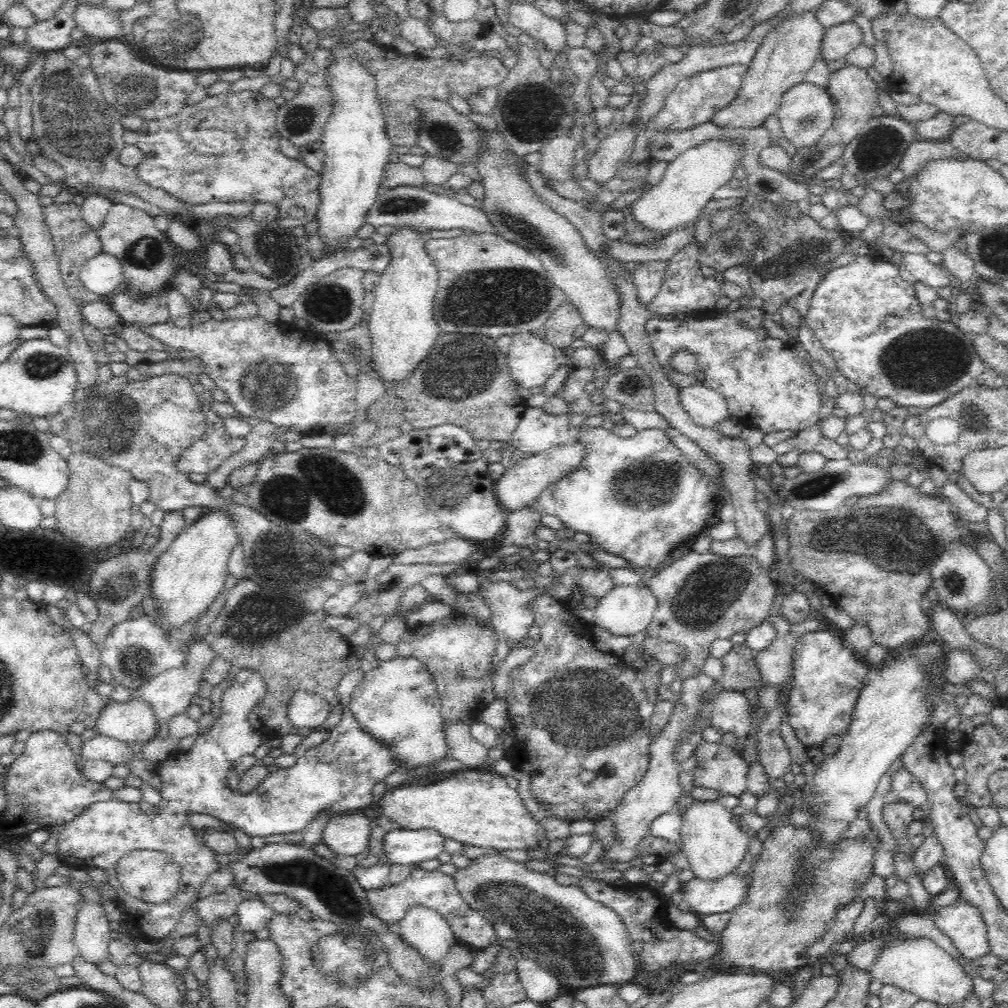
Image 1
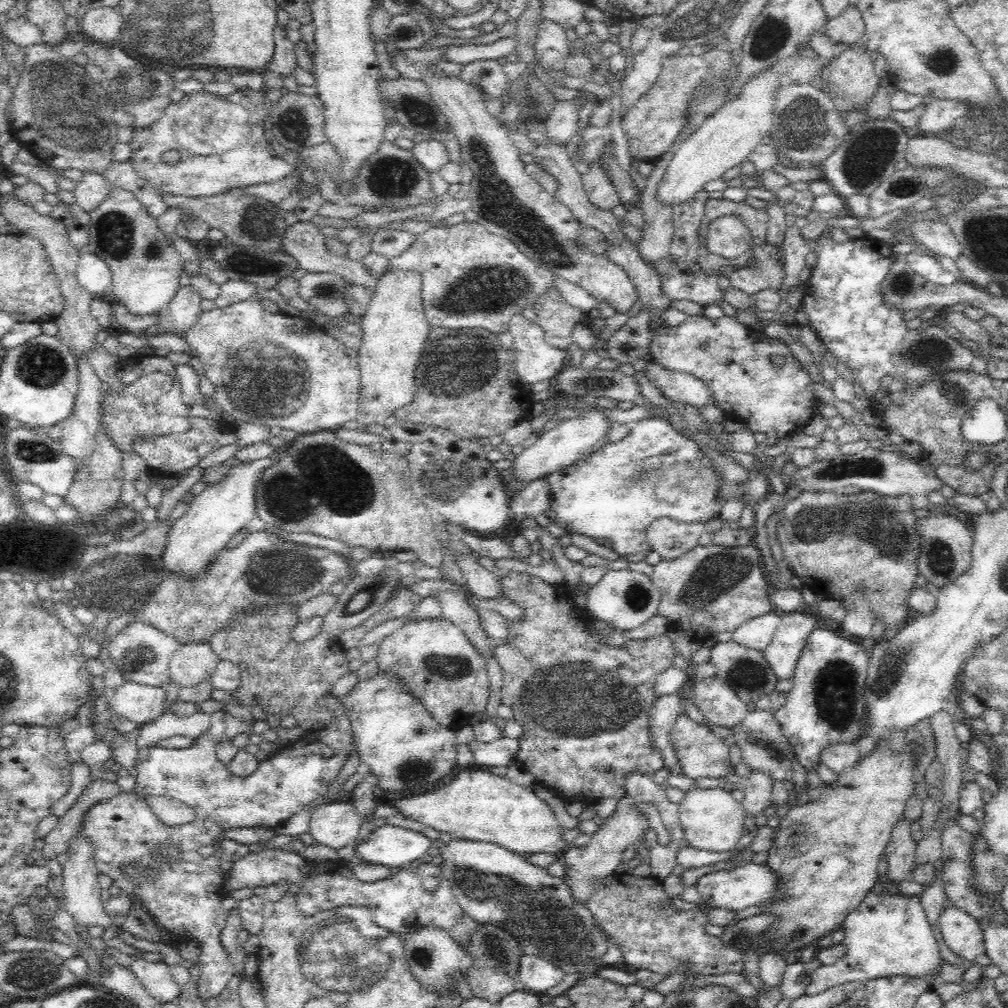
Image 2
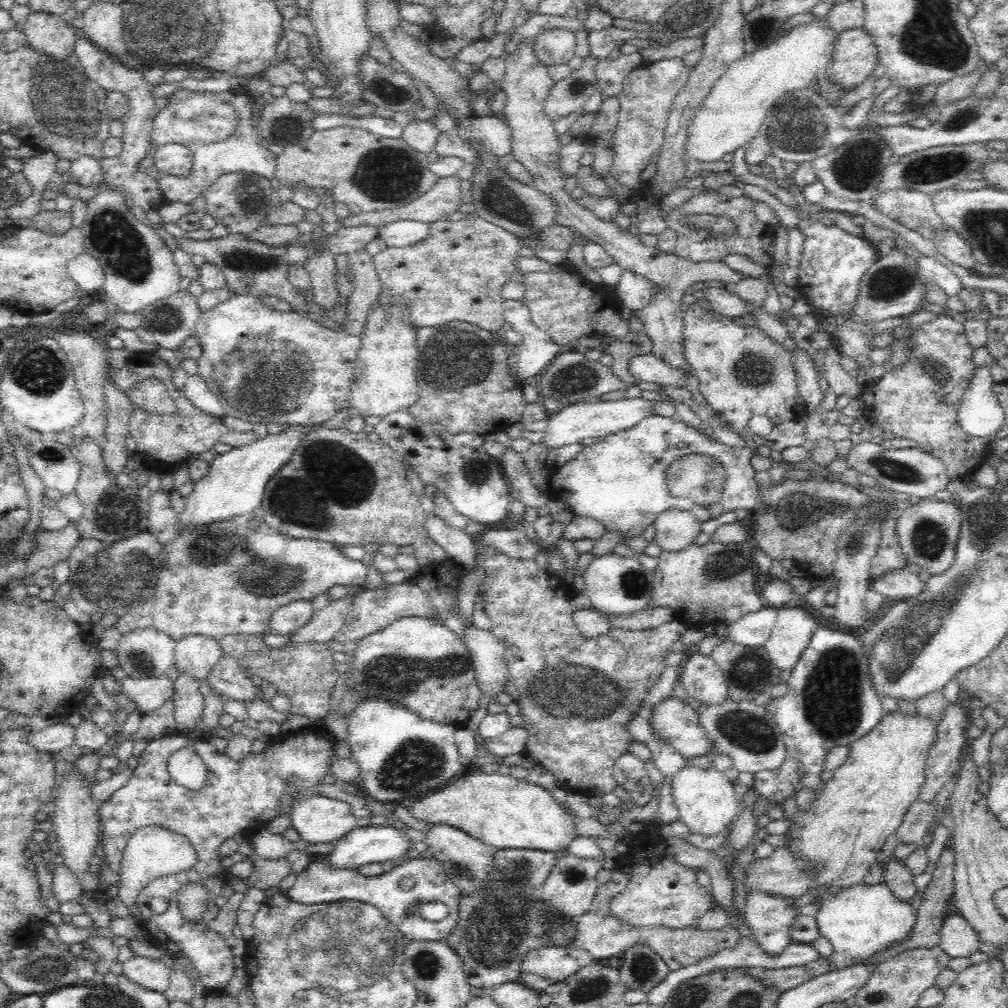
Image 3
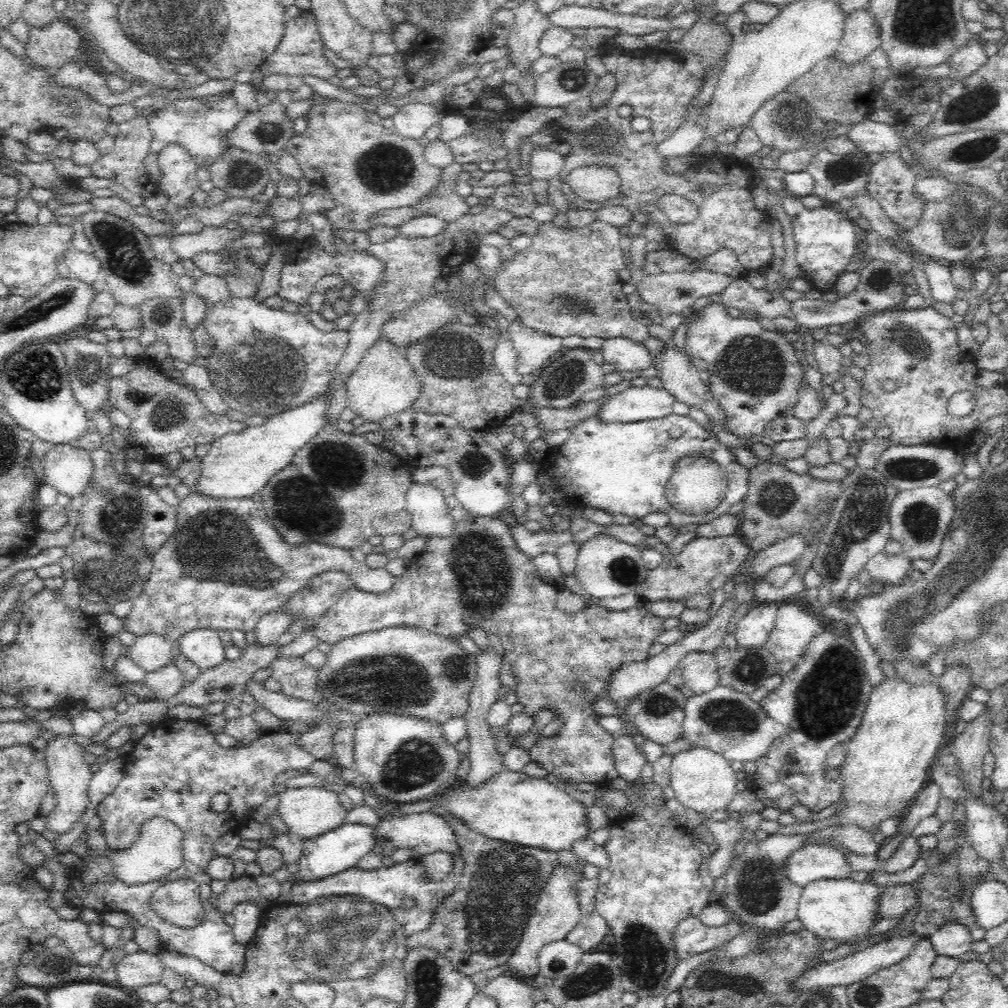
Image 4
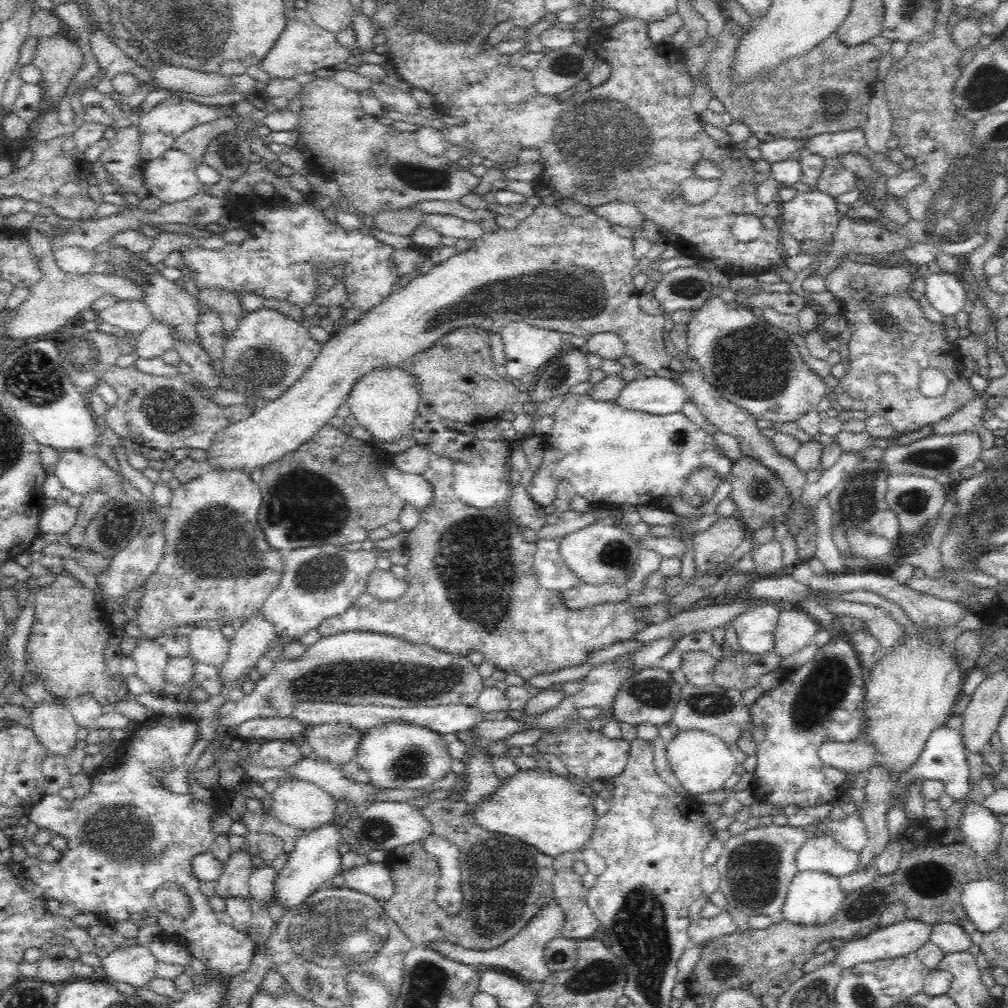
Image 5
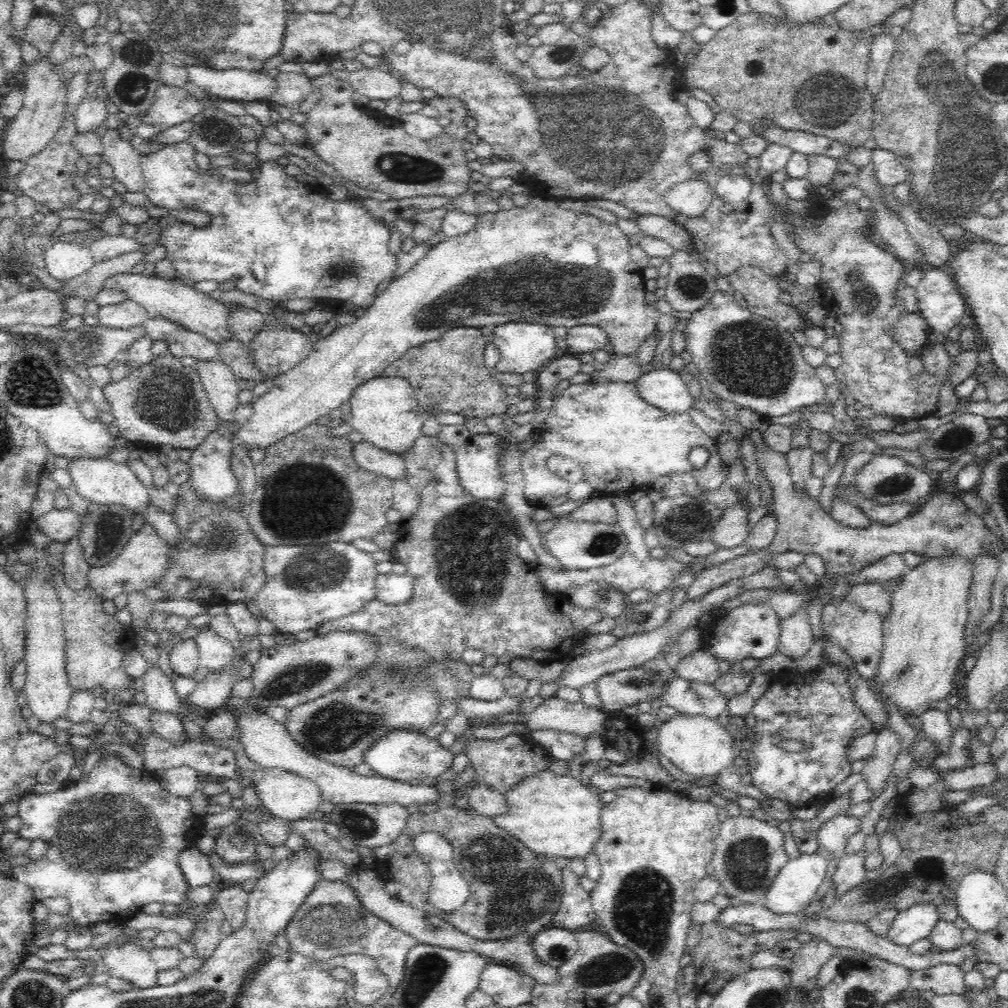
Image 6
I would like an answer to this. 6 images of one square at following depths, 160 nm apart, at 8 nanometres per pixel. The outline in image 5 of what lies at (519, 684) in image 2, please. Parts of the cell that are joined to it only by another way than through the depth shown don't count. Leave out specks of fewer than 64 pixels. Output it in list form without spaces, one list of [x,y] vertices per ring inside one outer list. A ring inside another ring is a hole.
[[[413,445],[397,454],[394,464],[400,472],[424,477],[433,486],[435,498],[433,505],[421,514],[416,528],[408,532],[403,545],[408,556],[404,592],[396,599],[378,599],[366,590],[361,592],[352,607],[318,626],[321,638],[363,631],[396,636],[412,643],[426,643],[458,656],[478,650],[498,670],[529,682],[539,675],[580,667],[589,657],[615,643],[636,641],[638,634],[654,624],[638,619],[639,604],[627,600],[605,602],[578,612],[566,608],[558,592],[539,585],[534,566],[537,545],[524,540],[520,527],[509,519],[506,508],[476,509],[458,498],[453,489],[452,459],[433,455],[426,447]],[[582,718],[574,720],[575,725],[563,731],[558,737],[539,740],[536,746],[536,755],[554,755],[561,760],[568,770],[575,774],[579,780],[589,785],[595,780],[608,780],[618,776],[626,766],[629,759],[629,744],[610,740],[602,732],[588,732],[586,722]]]

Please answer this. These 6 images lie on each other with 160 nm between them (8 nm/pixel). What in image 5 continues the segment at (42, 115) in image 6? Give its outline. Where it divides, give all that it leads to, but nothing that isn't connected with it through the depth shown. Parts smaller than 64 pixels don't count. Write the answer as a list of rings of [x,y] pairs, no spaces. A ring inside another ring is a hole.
[[[63,27],[54,36],[42,36],[32,56],[32,62],[43,74],[43,91],[46,93],[46,111],[61,101],[68,84],[82,66],[82,53],[78,45],[67,37]]]

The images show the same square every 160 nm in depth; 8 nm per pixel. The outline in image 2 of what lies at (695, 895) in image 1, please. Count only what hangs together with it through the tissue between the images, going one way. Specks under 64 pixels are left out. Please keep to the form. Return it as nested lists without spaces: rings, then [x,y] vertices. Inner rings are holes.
[[[753,862],[740,865],[733,869],[719,870],[701,876],[696,882],[696,891],[700,895],[701,908],[719,908],[732,912],[740,912],[748,906],[759,906],[774,898],[774,891],[777,890],[776,873],[770,867]]]

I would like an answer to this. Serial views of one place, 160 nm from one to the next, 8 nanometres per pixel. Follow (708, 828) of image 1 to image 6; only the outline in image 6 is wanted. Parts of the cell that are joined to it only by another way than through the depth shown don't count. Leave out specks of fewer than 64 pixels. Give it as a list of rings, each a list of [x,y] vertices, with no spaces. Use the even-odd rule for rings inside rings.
[[[676,715],[661,726],[657,736],[657,749],[661,756],[668,758],[688,779],[716,778],[724,769],[732,766],[737,749],[733,738],[718,720],[704,716]]]

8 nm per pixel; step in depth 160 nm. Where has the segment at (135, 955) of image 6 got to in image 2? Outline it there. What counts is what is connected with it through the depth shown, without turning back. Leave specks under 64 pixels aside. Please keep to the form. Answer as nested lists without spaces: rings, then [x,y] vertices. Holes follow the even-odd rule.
[[[134,958],[130,967],[157,1006],[176,1002],[181,987],[172,978],[166,963]]]

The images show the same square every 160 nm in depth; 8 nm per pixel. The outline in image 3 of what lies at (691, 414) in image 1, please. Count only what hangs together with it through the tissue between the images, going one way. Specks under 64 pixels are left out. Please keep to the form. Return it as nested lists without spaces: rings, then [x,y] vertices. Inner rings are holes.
[[[652,354],[634,357],[629,364],[632,376],[638,382],[657,384],[662,388],[684,388],[688,384],[688,373],[680,372]]]

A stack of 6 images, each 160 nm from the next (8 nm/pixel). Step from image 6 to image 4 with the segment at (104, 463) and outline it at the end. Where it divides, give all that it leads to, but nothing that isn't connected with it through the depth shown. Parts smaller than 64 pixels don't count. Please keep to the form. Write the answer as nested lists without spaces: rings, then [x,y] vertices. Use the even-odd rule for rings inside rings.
[[[72,442],[51,444],[51,448],[40,456],[44,470],[42,484],[48,484],[56,493],[70,498],[82,495],[93,474],[90,453]]]

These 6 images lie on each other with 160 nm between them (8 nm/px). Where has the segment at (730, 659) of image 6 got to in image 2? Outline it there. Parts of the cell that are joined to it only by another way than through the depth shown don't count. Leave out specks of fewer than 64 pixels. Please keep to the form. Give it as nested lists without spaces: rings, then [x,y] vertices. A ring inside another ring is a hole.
[[[773,612],[766,616],[750,619],[733,633],[732,641],[762,653],[774,638],[774,634],[781,624],[781,618],[781,614]]]

